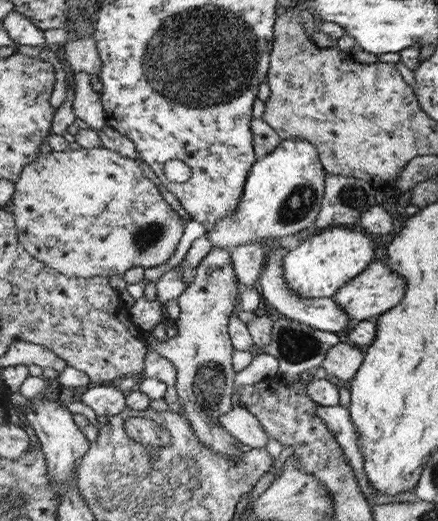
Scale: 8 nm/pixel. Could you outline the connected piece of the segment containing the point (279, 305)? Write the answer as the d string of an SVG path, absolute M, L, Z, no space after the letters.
M268 238L260 241L269 249L268 253L268 265L263 269L262 275L259 277L258 289L261 292L264 303L268 303L274 307L276 311L279 311L280 315L288 320L300 322L304 325L309 325L314 329L320 331L329 331L332 333L343 335L344 329L348 327L350 323L350 314L346 312L332 298L319 297L316 299L300 297L295 294L287 284L283 274L282 259L285 257L285 250L280 244L278 238Z

